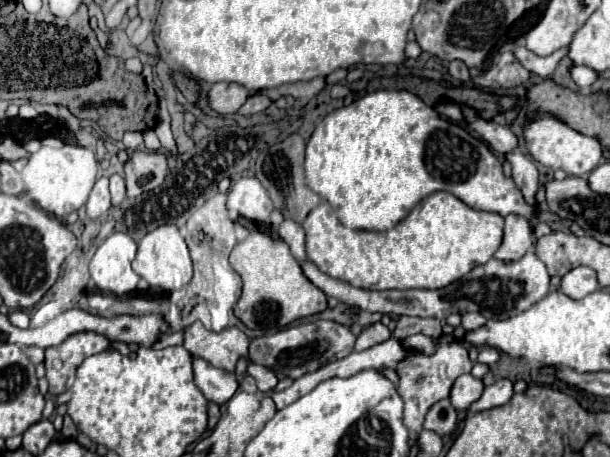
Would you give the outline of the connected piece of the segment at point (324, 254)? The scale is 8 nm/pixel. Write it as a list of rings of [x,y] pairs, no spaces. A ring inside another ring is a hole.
[[[434,192],[426,196],[420,204],[414,206],[414,210],[392,230],[386,232],[386,238],[378,232],[366,232],[366,230],[348,230],[344,228],[332,206],[328,202],[318,204],[308,218],[304,220],[306,230],[306,252],[308,260],[314,262],[324,274],[350,282],[356,288],[368,288],[368,290],[412,290],[426,289],[438,290],[460,280],[466,276],[472,268],[486,264],[494,252],[502,244],[502,228],[504,218],[494,212],[480,212],[470,206],[466,206],[462,200],[452,196],[450,192]]]

